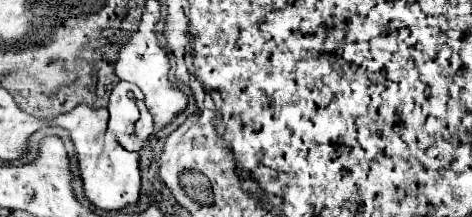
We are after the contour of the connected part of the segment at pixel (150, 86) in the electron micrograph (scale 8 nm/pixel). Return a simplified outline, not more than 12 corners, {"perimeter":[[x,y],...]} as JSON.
{"perimeter":[[132,35],[116,75],[144,93],[154,133],[188,107],[166,49]]}

